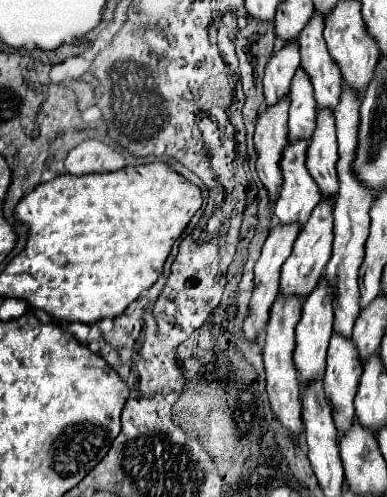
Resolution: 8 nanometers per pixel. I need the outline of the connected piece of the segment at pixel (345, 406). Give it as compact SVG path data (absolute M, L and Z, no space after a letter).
M331 336L323 386L327 402L333 408L333 420L339 436L345 436L345 432L353 424L353 398L357 394L361 374L363 368L361 364L357 364L357 352L353 352L353 342L341 340L341 336Z

